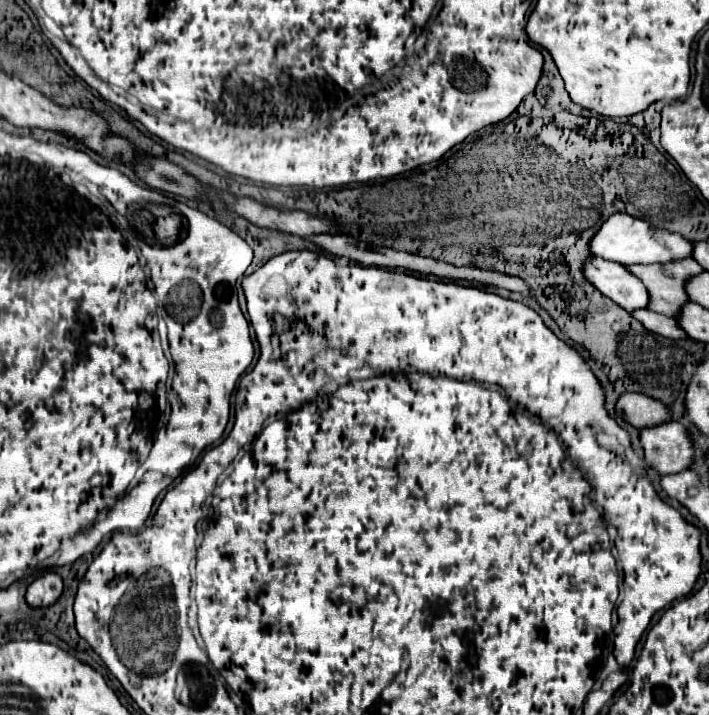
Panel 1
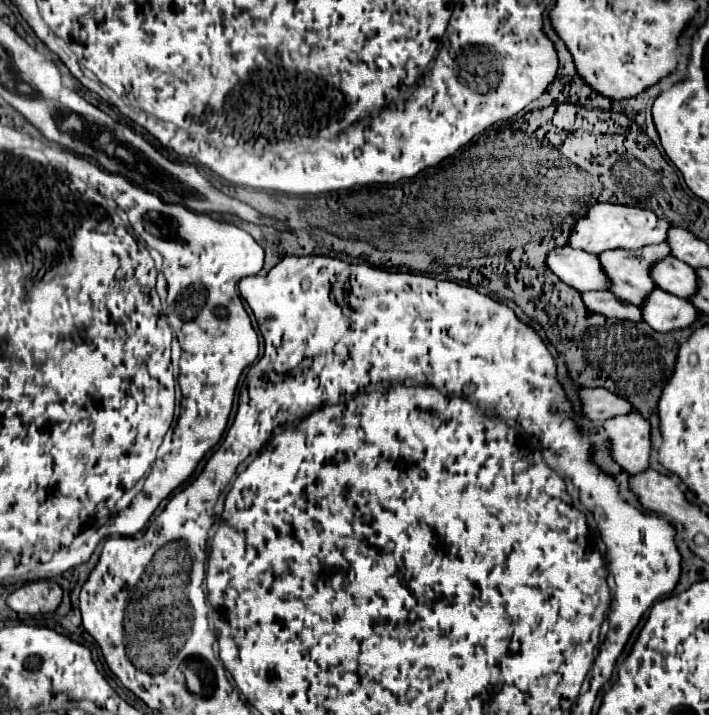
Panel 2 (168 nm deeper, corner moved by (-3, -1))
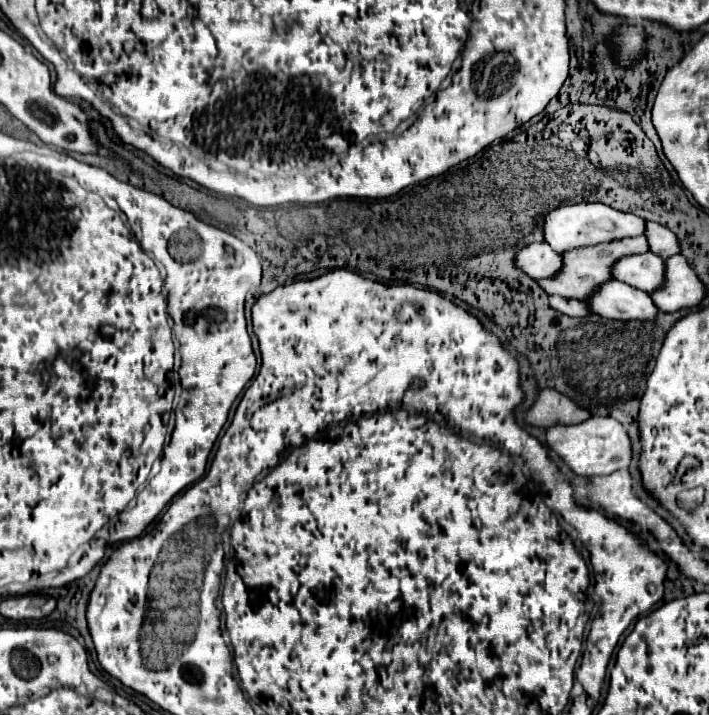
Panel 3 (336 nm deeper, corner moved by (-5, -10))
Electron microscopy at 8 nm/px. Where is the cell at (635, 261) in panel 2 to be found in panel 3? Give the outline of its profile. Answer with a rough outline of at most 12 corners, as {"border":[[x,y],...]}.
{"border":[[642,237],[562,253],[562,267],[536,279],[546,293],[582,299],[620,255],[648,251]]}

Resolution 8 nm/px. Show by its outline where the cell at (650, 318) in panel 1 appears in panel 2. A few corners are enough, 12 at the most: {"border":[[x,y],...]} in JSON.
{"border":[[582,292],[586,308],[642,322],[642,310],[612,292]]}

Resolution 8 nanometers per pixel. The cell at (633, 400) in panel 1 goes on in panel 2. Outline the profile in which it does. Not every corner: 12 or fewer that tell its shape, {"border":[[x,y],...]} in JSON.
{"border":[[584,388],[584,416],[604,422],[636,412],[606,388]]}

